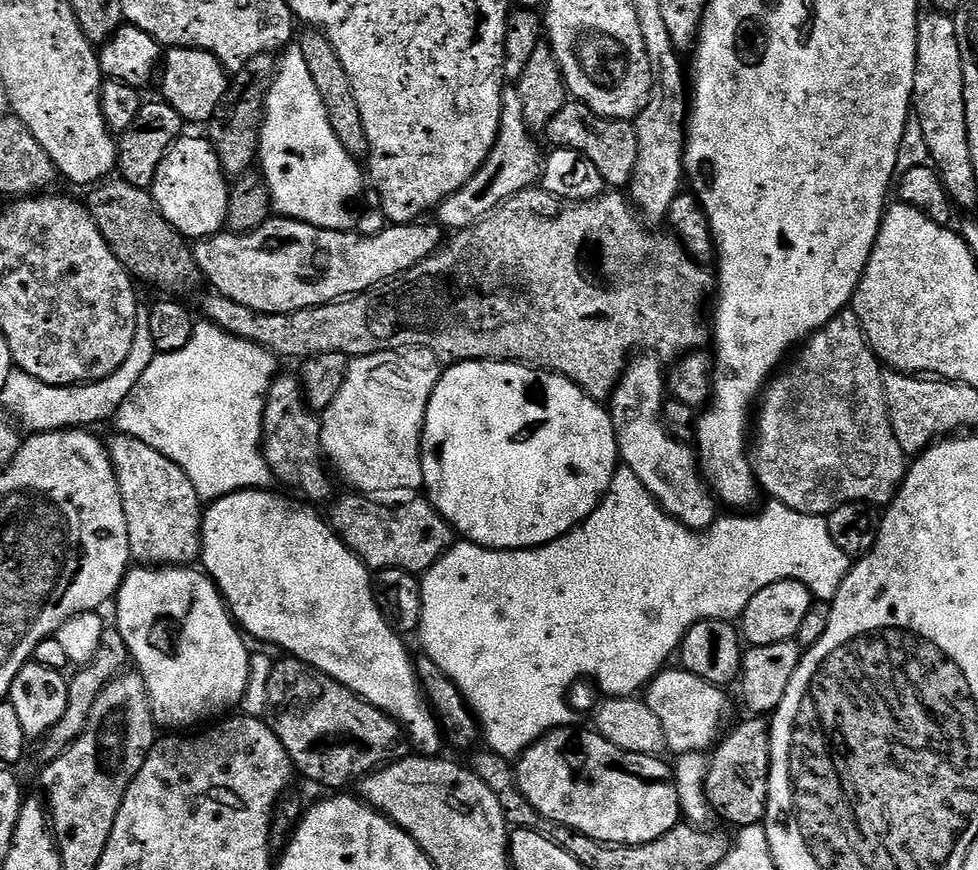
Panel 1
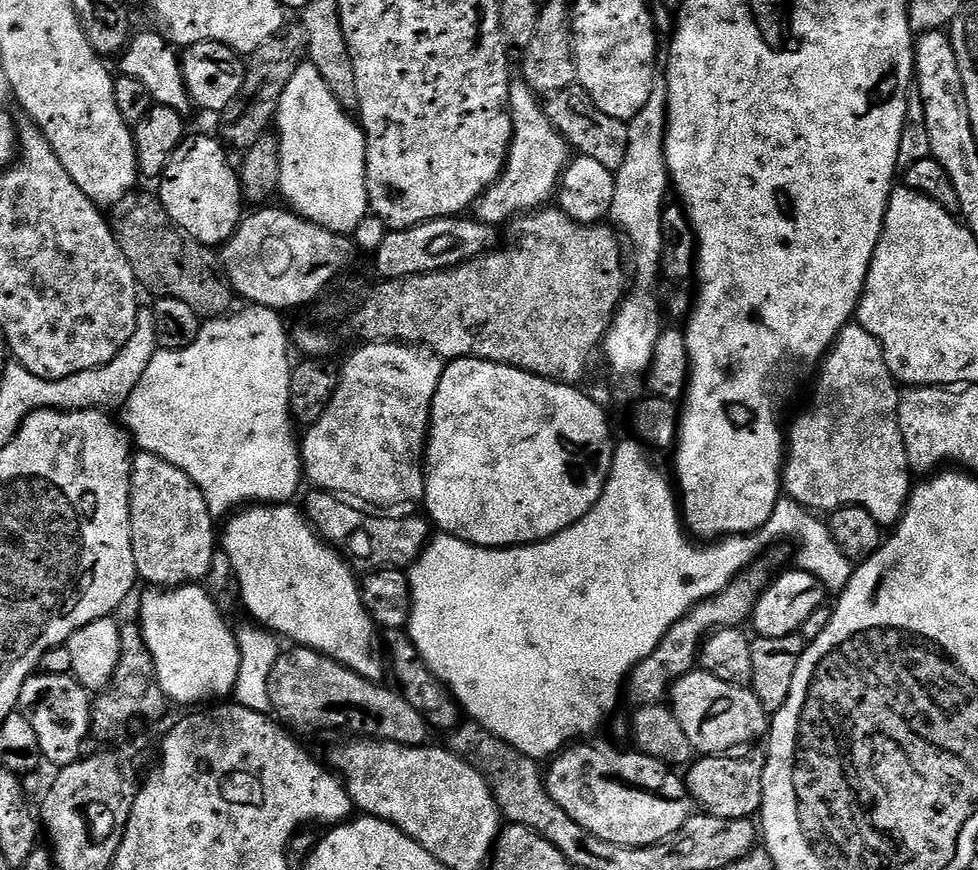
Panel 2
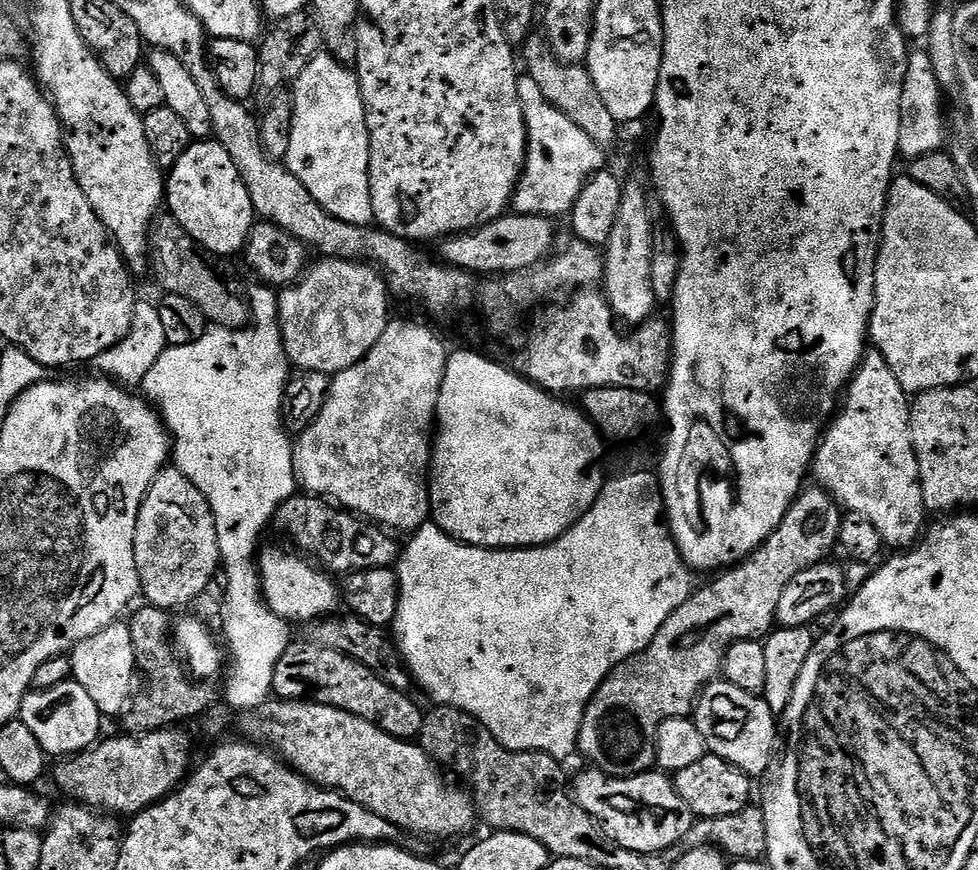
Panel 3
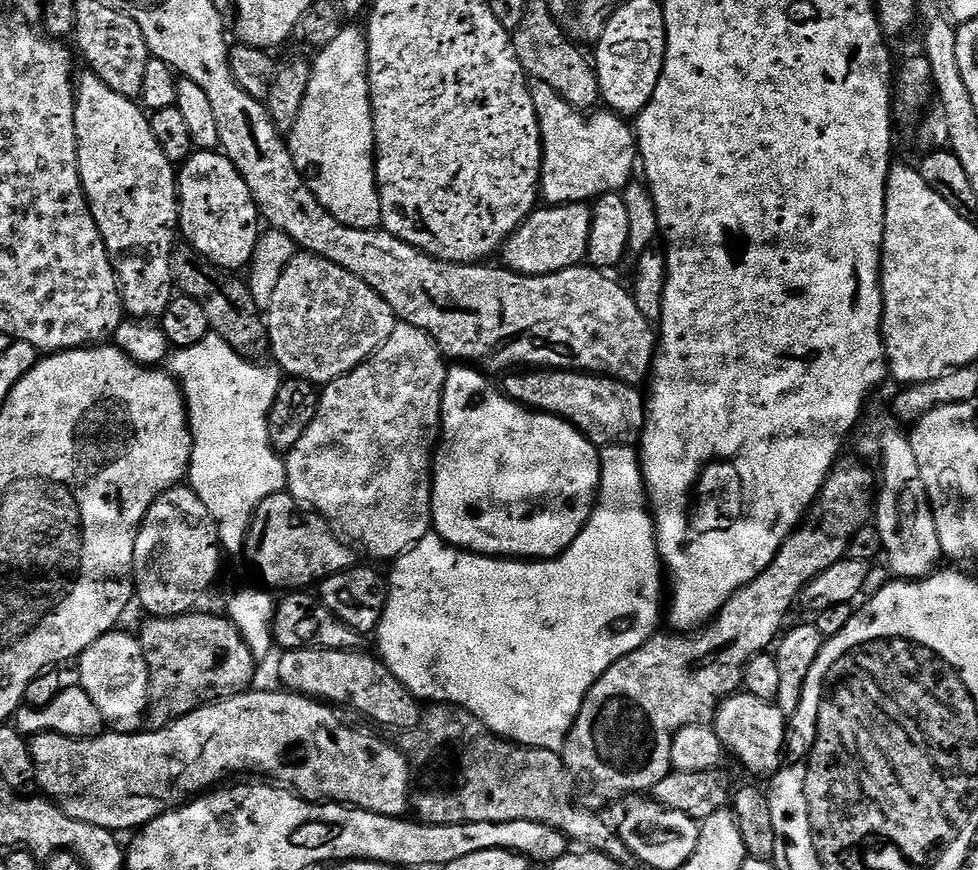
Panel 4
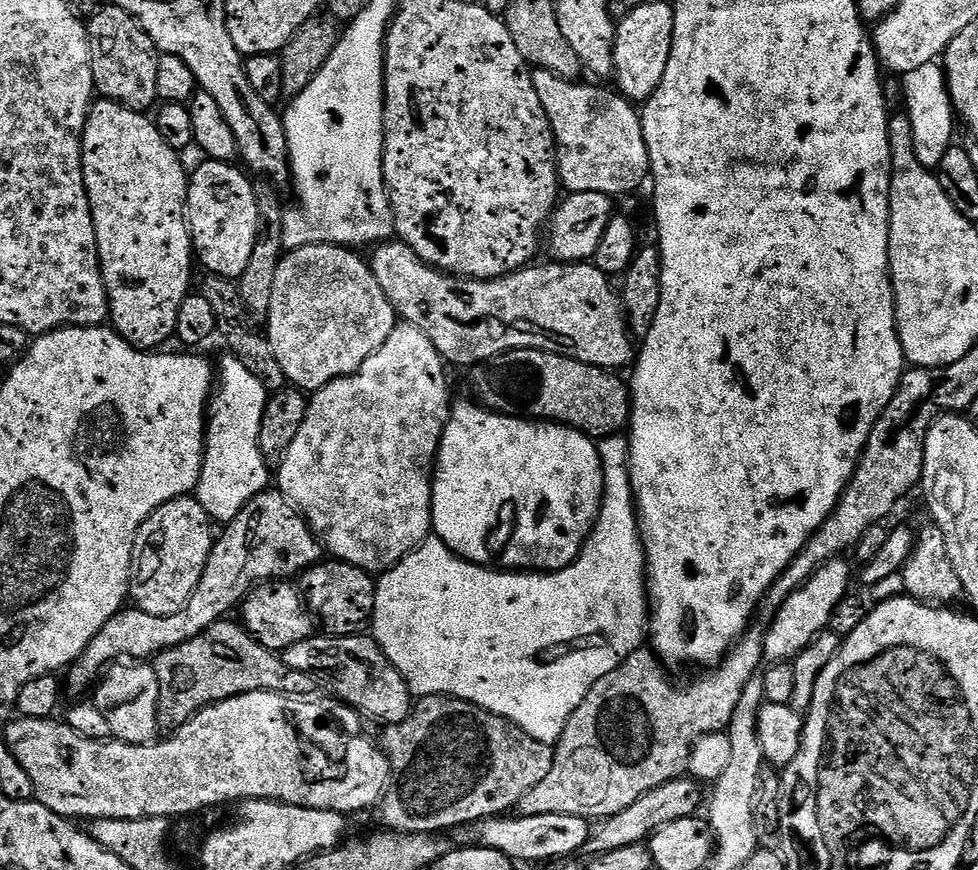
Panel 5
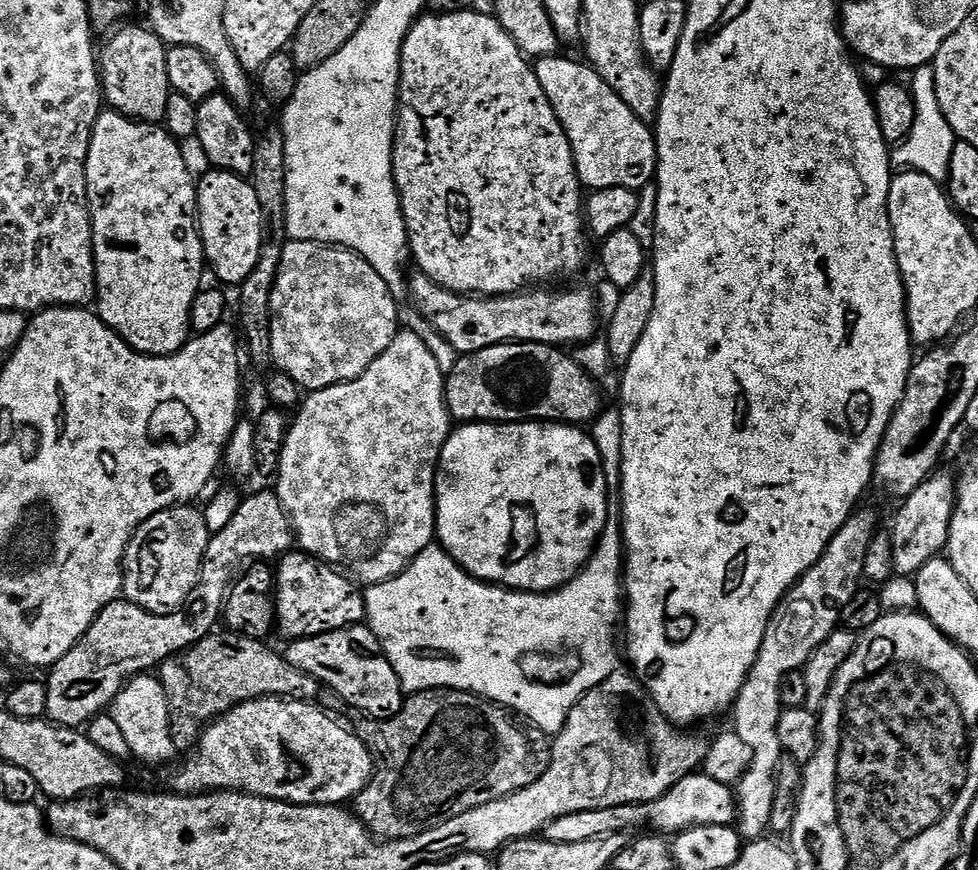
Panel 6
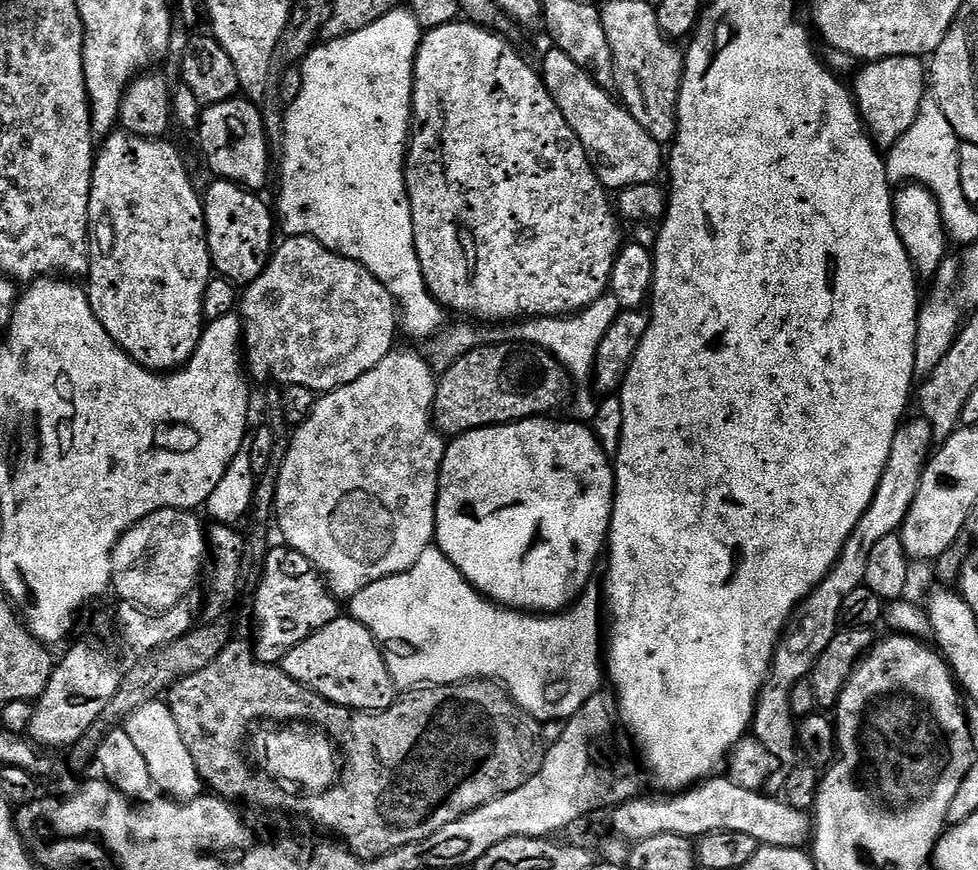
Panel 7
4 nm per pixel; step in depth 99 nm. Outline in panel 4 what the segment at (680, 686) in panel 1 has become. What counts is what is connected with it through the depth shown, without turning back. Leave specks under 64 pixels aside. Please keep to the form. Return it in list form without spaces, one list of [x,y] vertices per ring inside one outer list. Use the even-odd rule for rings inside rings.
[[[747,694],[727,696],[716,709],[714,727],[725,749],[731,755],[733,752],[754,775],[768,778],[780,771],[785,759],[784,739],[790,733],[790,728],[783,710],[777,708],[773,701]]]

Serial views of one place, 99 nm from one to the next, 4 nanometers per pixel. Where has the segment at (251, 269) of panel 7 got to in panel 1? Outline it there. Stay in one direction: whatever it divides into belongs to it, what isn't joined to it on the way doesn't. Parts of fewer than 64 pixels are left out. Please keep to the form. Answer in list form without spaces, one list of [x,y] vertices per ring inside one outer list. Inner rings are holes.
[[[181,136],[180,141],[166,154],[162,166],[158,166],[158,174],[150,189],[166,222],[193,241],[225,231],[228,223],[230,180],[224,175],[212,141],[200,136]]]

